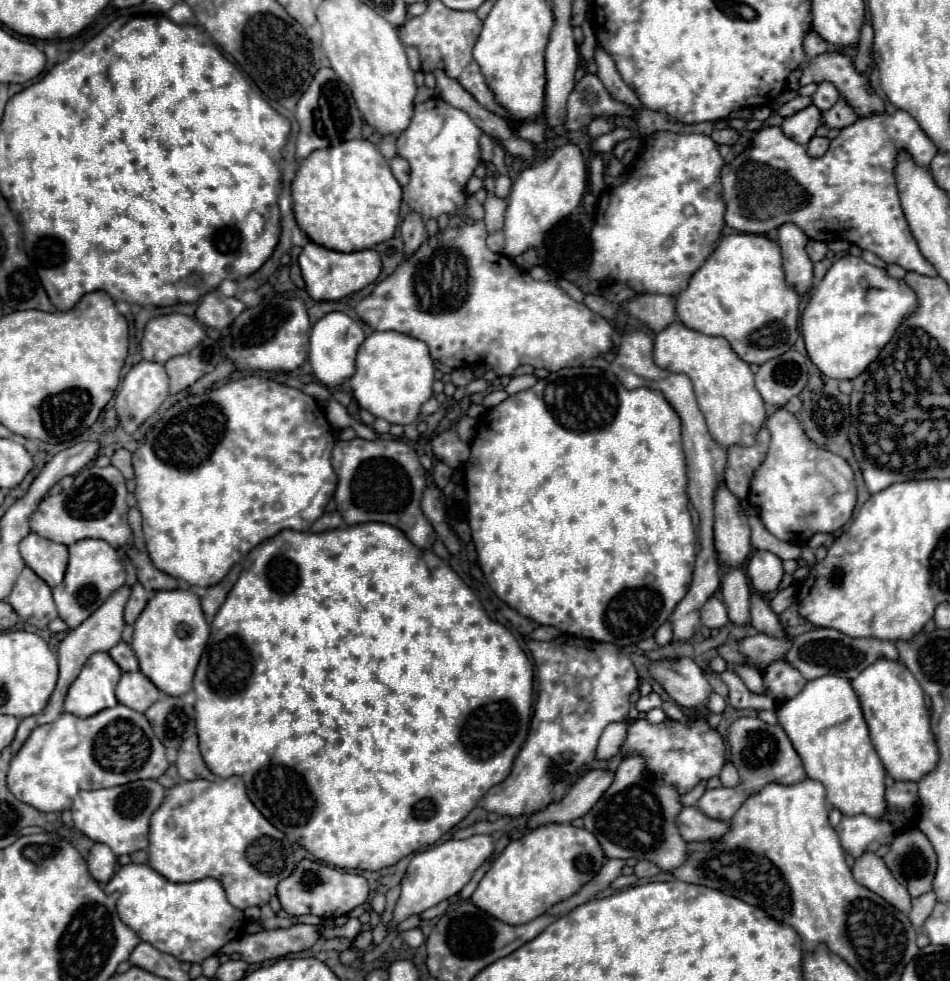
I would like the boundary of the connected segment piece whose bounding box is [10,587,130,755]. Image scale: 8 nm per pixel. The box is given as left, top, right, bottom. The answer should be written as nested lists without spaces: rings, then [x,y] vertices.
[[[122,587],[120,591],[116,591],[116,595],[112,595],[112,599],[108,599],[98,611],[94,611],[80,627],[68,631],[68,635],[60,641],[60,645],[58,645],[60,675],[58,675],[56,689],[54,689],[54,693],[52,693],[52,697],[50,697],[50,701],[48,701],[48,705],[46,705],[46,709],[44,709],[42,713],[32,715],[32,717],[26,717],[26,719],[20,721],[18,731],[16,731],[16,737],[14,737],[12,745],[10,745],[12,755],[16,755],[16,753],[20,751],[20,747],[24,745],[24,741],[30,737],[30,733],[32,733],[36,727],[40,727],[40,725],[44,725],[44,723],[52,723],[52,721],[56,721],[56,719],[60,717],[62,705],[64,705],[64,699],[66,699],[66,693],[68,693],[68,687],[70,687],[70,683],[78,677],[78,673],[80,673],[82,665],[86,663],[86,659],[88,659],[92,653],[96,653],[96,651],[110,651],[116,643],[120,643],[120,635],[122,635],[122,629],[124,629],[122,613],[124,613],[124,605],[126,605],[128,597],[130,597],[130,589],[128,589],[128,587]]]

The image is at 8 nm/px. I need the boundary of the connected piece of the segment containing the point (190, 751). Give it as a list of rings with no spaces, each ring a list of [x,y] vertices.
[[[196,735],[184,739],[184,743],[180,745],[178,759],[176,759],[176,769],[178,769],[178,775],[186,781],[192,781],[192,779],[214,781],[216,779],[212,775],[212,771],[206,767],[204,759],[198,751],[198,737]]]

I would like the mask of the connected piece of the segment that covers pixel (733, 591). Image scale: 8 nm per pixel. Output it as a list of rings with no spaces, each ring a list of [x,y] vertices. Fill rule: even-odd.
[[[728,569],[722,579],[722,595],[732,623],[750,625],[750,583],[742,569]]]

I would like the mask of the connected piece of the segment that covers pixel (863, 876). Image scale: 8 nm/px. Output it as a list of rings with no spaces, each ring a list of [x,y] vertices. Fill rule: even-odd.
[[[862,855],[860,859],[856,859],[852,871],[854,871],[854,879],[862,887],[880,895],[886,903],[894,905],[898,911],[910,913],[912,899],[910,899],[908,891],[904,891],[904,887],[900,883],[896,883],[894,875],[888,871],[888,867],[884,867],[884,861],[880,857]]]

